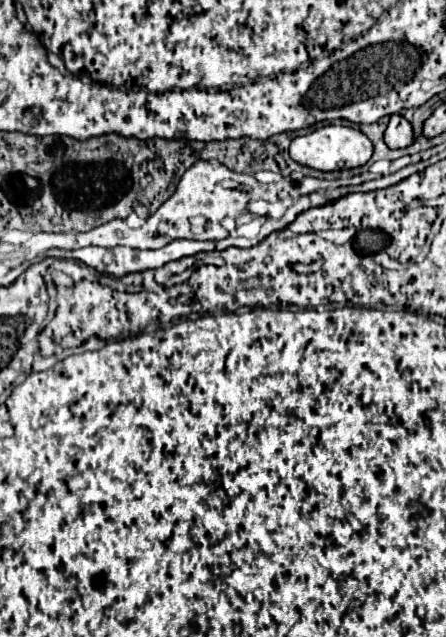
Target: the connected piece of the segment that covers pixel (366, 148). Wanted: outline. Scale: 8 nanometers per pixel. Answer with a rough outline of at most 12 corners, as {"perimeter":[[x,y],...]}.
{"perimeter":[[352,127],[294,137],[290,157],[318,171],[360,167],[372,143]]}

